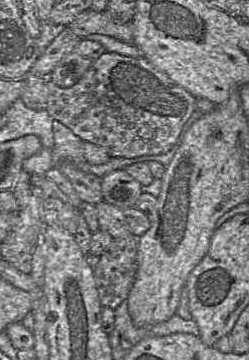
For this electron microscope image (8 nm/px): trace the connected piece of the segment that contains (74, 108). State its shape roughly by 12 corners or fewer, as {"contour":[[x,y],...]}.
{"contour":[[104,52],[46,111],[109,157],[167,152],[196,98]]}

